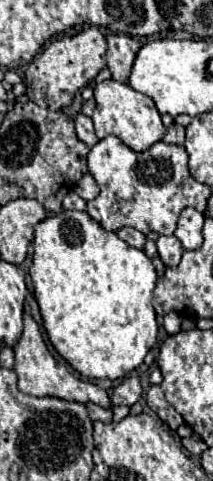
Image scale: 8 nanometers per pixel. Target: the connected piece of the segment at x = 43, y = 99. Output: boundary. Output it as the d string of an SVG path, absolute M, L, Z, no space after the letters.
M93 24L85 26L73 36L63 36L51 42L45 52L37 56L33 64L29 64L25 70L25 86L29 100L51 110L61 110L63 106L69 106L73 102L73 96L105 68L105 50L105 36Z

